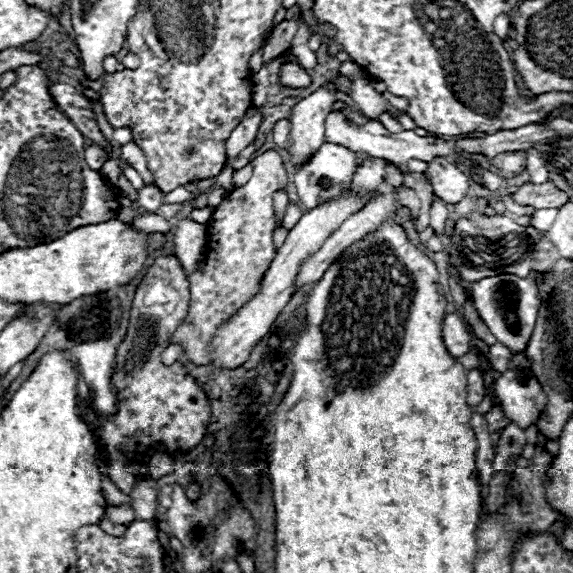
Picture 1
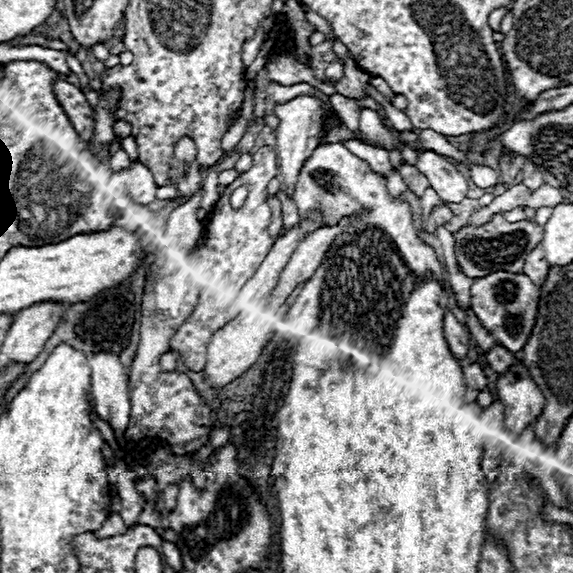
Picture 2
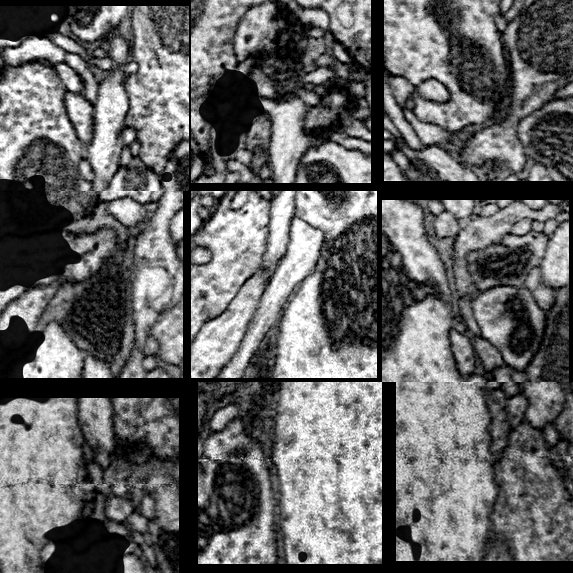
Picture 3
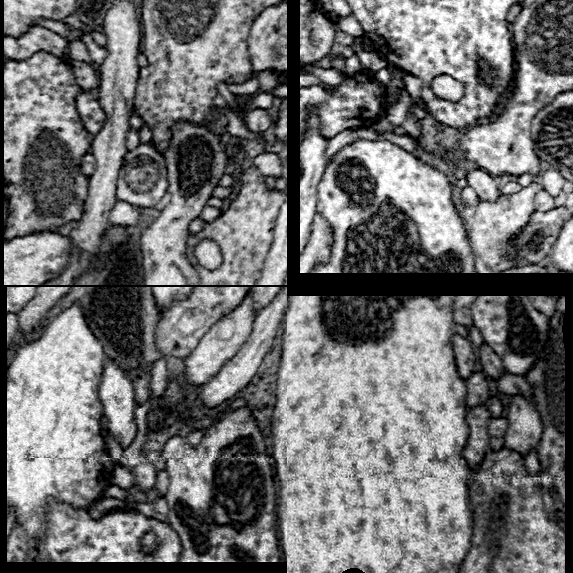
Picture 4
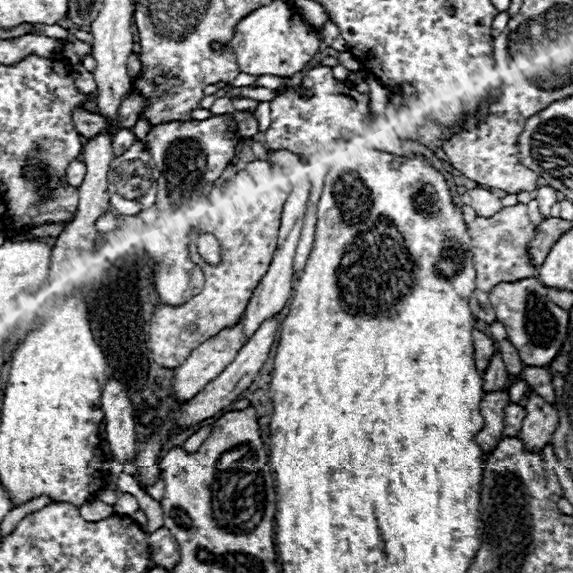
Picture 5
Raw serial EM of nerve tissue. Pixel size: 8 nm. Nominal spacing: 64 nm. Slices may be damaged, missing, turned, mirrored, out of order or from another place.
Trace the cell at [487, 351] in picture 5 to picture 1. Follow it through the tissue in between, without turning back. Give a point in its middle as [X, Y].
[455, 336]

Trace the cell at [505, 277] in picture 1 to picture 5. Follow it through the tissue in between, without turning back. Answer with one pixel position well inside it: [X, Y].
[537, 327]

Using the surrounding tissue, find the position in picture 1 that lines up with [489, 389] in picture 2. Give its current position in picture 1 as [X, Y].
[495, 393]

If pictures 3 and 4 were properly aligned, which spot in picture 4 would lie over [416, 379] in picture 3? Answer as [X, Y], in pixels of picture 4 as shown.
[412, 379]

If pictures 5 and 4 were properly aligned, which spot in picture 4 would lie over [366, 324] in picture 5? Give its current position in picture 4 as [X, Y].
[352, 336]

